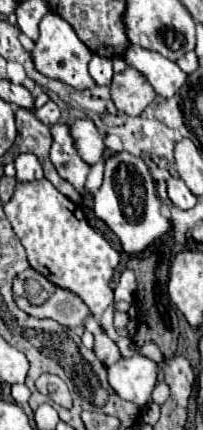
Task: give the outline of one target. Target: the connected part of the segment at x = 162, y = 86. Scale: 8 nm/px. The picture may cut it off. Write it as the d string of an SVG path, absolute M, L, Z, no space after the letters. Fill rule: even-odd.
M129 45L125 51L125 61L127 65L141 71L153 85L155 93L165 99L173 97L185 85L187 75L177 67L177 63L165 59L163 55L157 55L155 51Z

